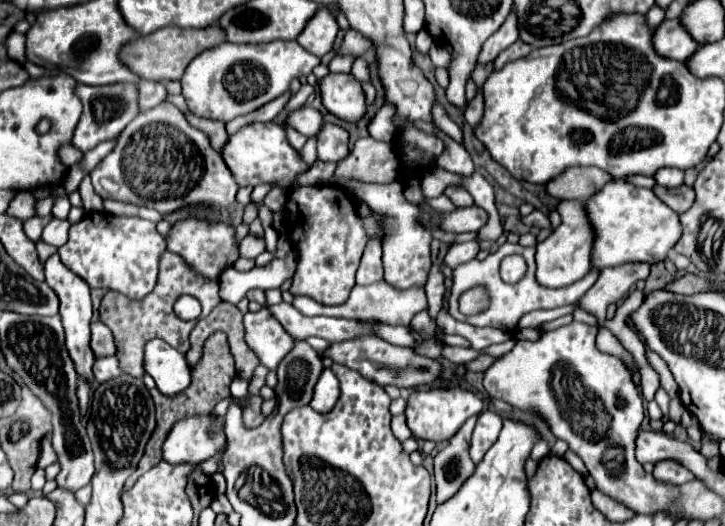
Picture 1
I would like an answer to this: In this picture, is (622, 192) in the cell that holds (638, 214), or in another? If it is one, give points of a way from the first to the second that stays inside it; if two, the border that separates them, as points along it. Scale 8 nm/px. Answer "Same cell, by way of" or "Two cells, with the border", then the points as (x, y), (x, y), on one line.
Same cell, by way of (630, 204)

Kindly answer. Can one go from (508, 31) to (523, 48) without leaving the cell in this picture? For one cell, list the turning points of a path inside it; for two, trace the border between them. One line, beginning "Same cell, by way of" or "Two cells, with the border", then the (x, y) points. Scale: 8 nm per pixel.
Two cells, with the border (493, 61), (498, 57), (498, 54), (501, 54), (519, 39)

